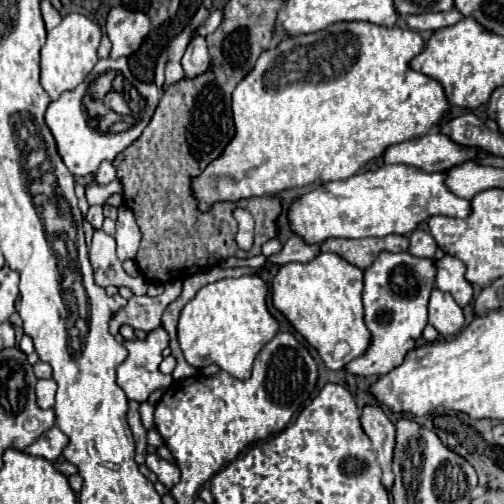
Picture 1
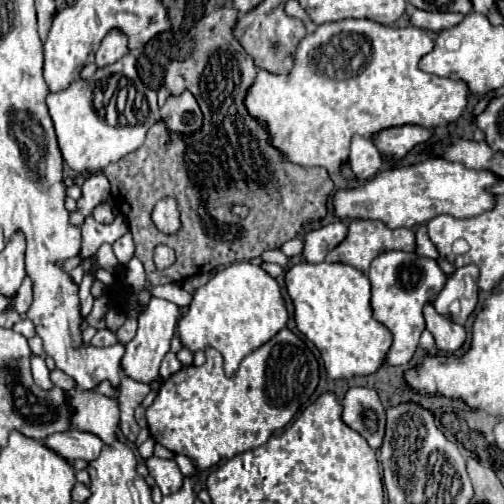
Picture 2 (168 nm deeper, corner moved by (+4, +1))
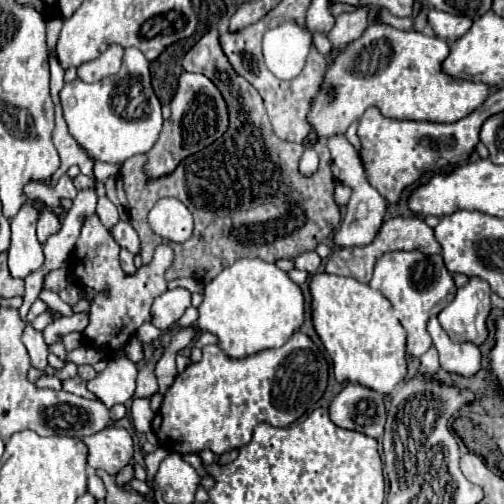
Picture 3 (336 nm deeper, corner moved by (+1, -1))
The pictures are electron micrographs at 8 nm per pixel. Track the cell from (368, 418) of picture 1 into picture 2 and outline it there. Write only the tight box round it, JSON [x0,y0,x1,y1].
[343,388,385,450]

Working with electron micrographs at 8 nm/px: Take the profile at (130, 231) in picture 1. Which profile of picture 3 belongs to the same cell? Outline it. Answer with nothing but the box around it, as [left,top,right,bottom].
[120,250,136,274]

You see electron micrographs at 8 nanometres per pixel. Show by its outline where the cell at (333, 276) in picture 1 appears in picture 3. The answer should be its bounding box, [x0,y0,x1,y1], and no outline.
[310,274,406,394]

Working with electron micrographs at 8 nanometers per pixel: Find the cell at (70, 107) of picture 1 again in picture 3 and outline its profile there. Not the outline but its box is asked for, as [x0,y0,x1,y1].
[60,48,162,162]

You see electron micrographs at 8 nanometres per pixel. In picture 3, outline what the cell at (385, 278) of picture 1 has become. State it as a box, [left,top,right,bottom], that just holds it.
[370,250,456,358]

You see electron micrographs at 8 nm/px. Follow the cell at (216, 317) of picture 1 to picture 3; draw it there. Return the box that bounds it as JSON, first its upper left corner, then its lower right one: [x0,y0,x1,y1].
[196,258,304,358]

